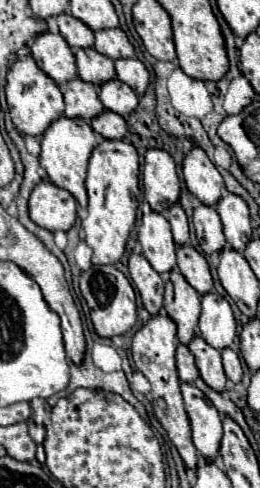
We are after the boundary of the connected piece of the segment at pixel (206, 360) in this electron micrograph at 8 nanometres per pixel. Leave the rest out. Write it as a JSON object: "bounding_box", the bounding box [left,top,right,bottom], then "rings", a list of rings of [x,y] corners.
{"bounding_box":[188,333,226,391],"rings":[[[200,333],[194,335],[194,339],[188,343],[188,349],[196,357],[196,367],[200,371],[200,377],[206,381],[206,385],[210,385],[216,391],[222,391],[226,385],[226,373],[222,369],[220,351],[206,345]]]}

